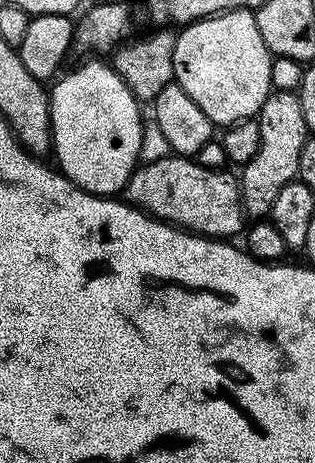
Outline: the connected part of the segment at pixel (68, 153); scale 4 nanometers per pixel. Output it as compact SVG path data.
M87 62L76 70L69 70L49 90L54 161L61 173L85 192L104 196L118 195L131 179L135 167L140 165L141 136L145 125L145 118L139 115L141 103L133 96L133 92L129 92L119 73L108 63L106 66L103 62Z

